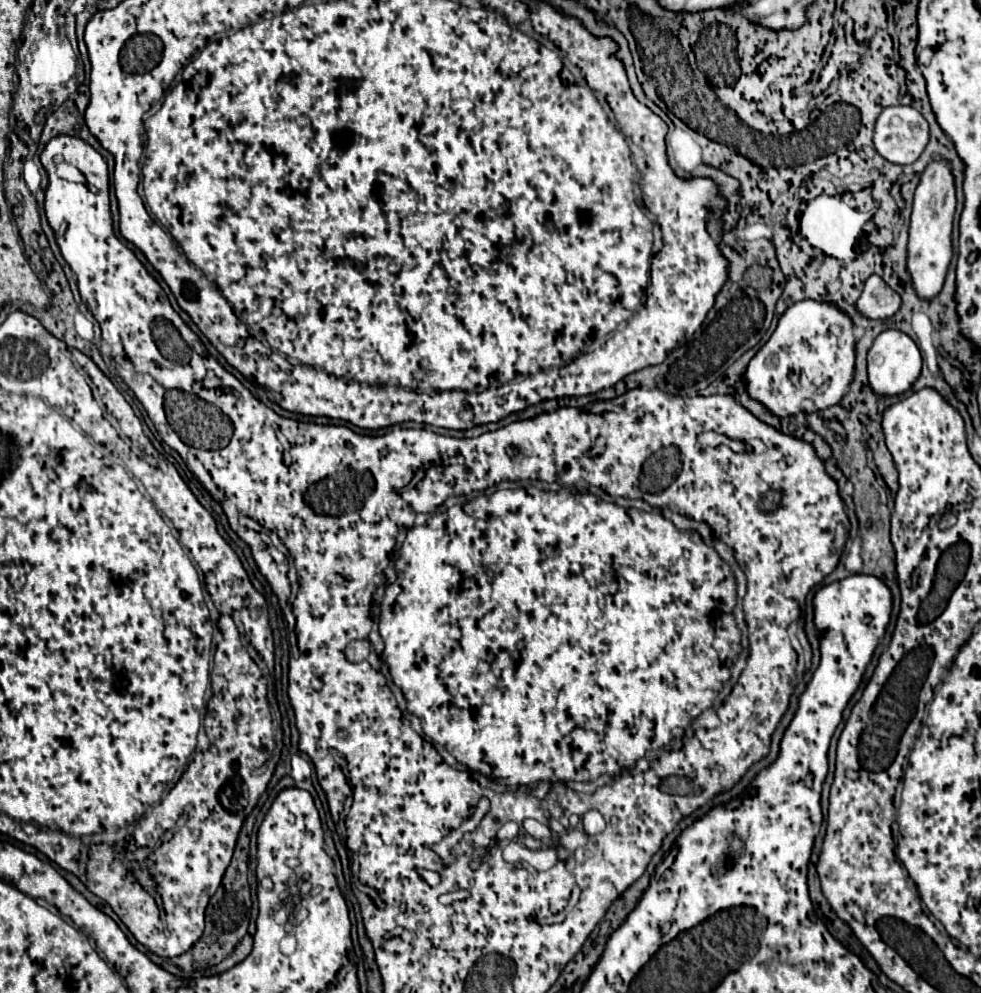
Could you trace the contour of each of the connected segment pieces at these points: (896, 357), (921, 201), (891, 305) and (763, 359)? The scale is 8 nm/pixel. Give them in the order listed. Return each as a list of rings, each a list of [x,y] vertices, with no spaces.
[[[897,329],[883,331],[871,345],[867,355],[867,373],[869,373],[869,387],[875,395],[881,397],[897,397],[907,393],[921,373],[921,351],[915,341]]]
[[[931,161],[921,175],[921,183],[915,191],[913,201],[913,215],[911,215],[911,231],[909,231],[909,245],[907,245],[907,271],[913,281],[913,289],[919,299],[931,301],[939,295],[949,261],[953,255],[951,247],[951,227],[953,227],[953,213],[955,213],[955,185],[951,167],[947,161]]]
[[[871,275],[855,307],[867,319],[889,319],[901,307],[901,299],[879,275]]]
[[[811,299],[791,305],[779,319],[771,339],[757,351],[743,373],[743,385],[751,399],[765,405],[775,417],[791,417],[797,413],[817,413],[831,405],[837,405],[845,395],[855,367],[855,335],[851,319],[831,303],[815,303]]]

